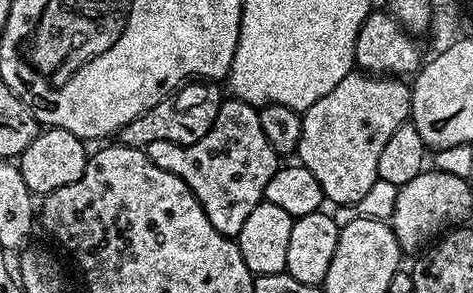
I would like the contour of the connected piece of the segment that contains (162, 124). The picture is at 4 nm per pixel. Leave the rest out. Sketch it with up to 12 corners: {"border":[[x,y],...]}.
{"border":[[194,79],[120,131],[121,144],[191,145],[224,94]]}

